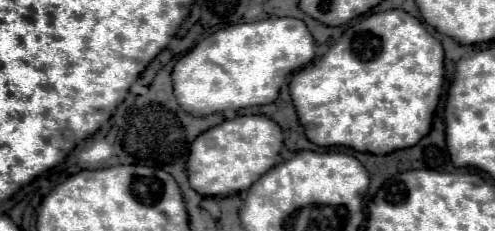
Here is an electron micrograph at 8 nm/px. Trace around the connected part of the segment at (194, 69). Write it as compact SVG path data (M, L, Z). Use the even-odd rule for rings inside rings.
M267 18L251 24L235 24L203 38L173 66L173 94L181 110L193 116L209 116L223 110L271 104L279 96L285 74L311 62L313 38L307 26L295 18Z

